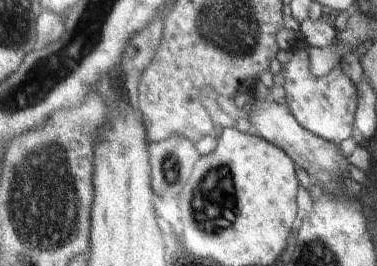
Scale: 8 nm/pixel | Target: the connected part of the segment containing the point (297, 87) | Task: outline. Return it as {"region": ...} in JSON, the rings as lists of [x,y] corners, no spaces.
{"region":[[[296,49],[291,60],[283,67],[286,77],[287,104],[304,127],[316,135],[336,142],[357,137],[356,118],[360,105],[360,92],[356,82],[345,72],[343,65],[336,66],[327,76],[317,78],[311,72],[308,49]]]}

